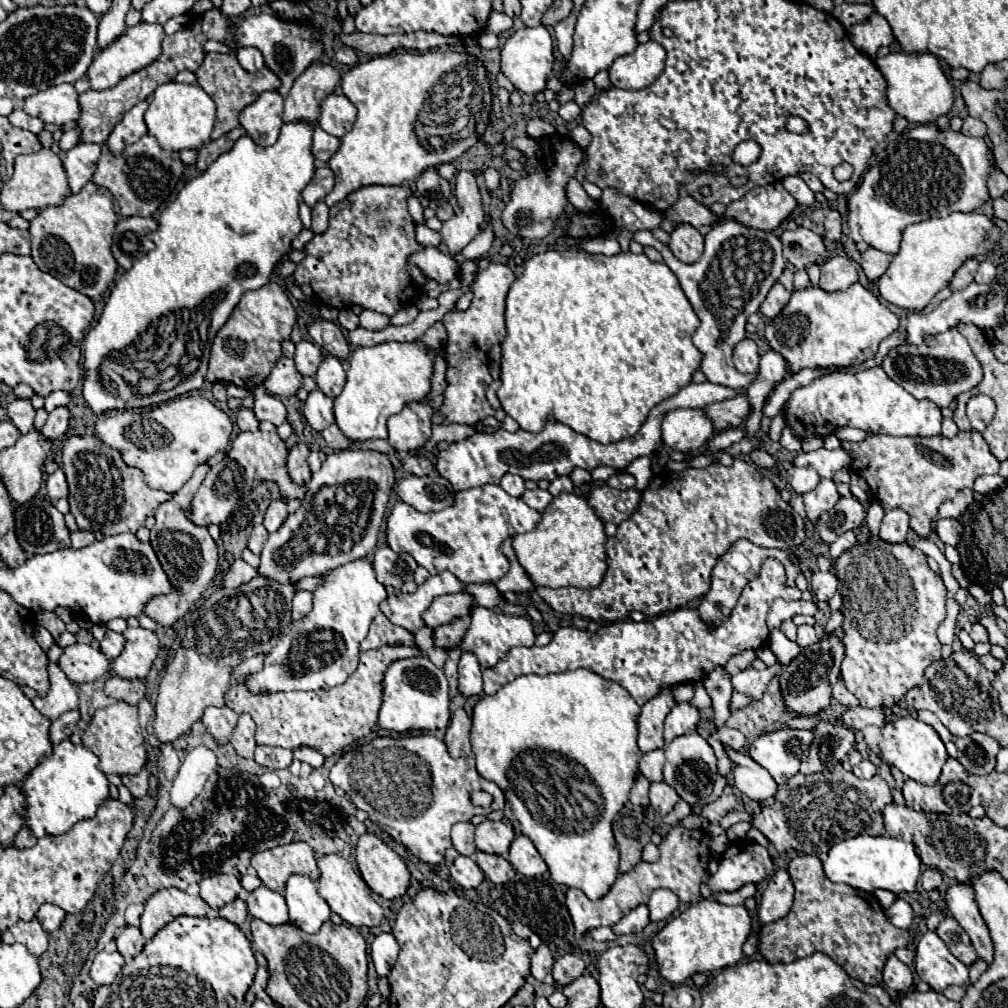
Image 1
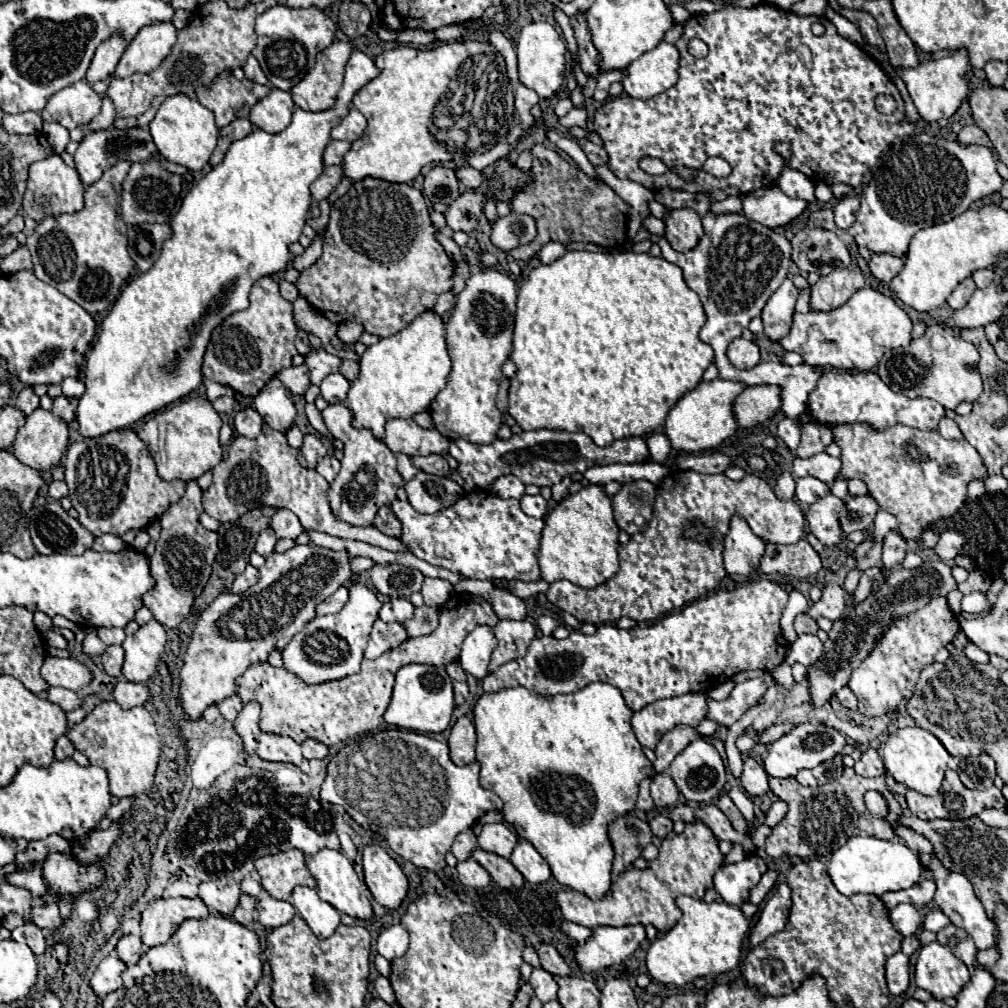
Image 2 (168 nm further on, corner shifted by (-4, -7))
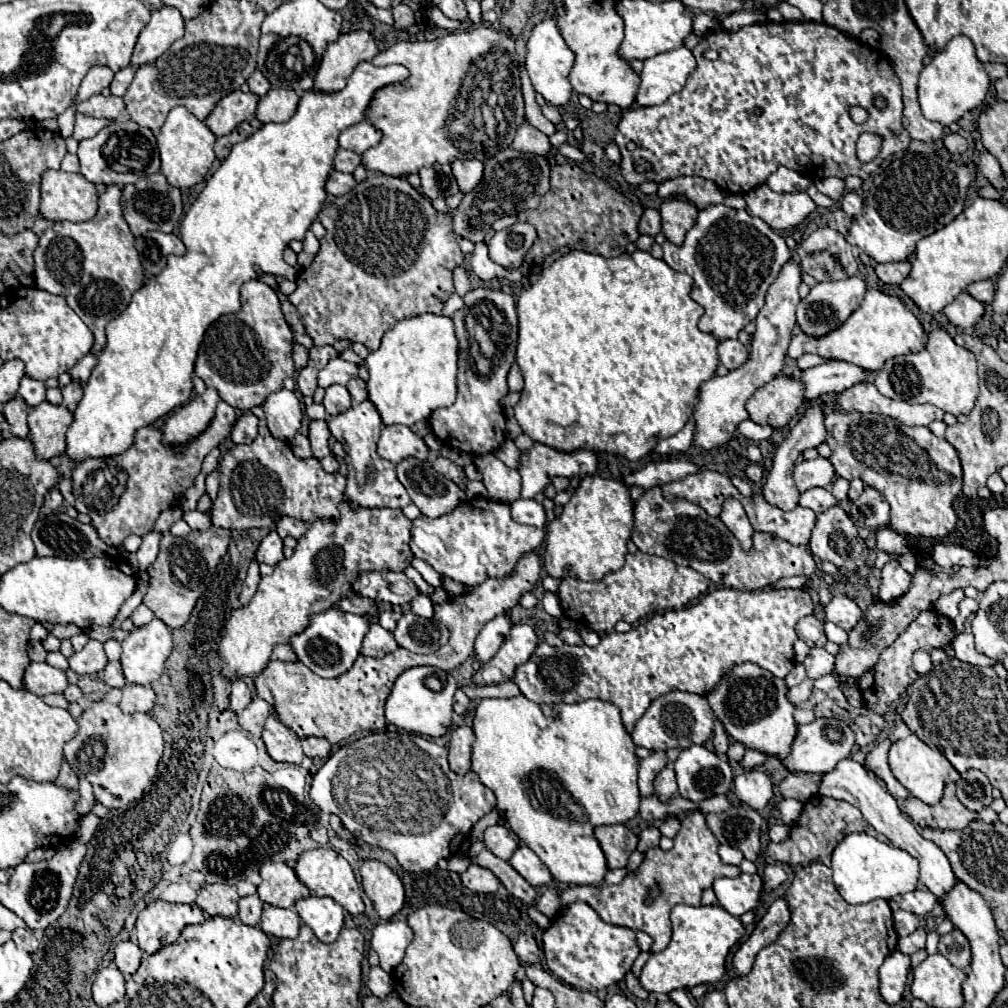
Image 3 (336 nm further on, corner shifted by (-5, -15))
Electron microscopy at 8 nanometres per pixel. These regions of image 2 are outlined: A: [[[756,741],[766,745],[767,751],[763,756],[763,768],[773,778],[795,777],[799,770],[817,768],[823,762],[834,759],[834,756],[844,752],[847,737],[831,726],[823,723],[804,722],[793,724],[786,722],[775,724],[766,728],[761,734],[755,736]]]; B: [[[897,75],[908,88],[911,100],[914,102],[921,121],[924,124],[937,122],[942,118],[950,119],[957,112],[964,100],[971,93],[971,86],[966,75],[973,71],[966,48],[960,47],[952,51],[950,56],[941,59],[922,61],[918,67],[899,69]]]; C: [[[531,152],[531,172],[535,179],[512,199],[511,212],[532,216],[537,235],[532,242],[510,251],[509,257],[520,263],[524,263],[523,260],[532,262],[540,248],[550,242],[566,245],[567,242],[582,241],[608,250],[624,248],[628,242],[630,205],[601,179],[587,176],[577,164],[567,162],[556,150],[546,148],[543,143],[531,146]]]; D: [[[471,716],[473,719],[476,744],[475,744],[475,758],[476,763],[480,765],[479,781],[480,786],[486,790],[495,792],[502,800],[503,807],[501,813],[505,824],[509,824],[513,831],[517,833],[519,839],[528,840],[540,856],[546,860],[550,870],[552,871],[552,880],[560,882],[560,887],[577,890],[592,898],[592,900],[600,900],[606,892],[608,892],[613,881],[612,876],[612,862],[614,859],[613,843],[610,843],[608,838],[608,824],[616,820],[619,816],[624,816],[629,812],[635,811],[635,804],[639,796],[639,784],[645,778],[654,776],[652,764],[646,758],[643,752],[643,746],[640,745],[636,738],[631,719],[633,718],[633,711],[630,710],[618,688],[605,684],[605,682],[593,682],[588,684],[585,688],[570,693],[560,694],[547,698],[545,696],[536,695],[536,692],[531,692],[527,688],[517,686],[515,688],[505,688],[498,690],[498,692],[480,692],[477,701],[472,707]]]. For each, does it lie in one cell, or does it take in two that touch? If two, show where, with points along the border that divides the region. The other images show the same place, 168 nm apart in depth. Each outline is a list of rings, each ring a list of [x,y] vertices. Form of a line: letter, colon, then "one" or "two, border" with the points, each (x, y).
A: two, border (794, 724), (777, 739), (766, 745)
B: one
C: one
D: one

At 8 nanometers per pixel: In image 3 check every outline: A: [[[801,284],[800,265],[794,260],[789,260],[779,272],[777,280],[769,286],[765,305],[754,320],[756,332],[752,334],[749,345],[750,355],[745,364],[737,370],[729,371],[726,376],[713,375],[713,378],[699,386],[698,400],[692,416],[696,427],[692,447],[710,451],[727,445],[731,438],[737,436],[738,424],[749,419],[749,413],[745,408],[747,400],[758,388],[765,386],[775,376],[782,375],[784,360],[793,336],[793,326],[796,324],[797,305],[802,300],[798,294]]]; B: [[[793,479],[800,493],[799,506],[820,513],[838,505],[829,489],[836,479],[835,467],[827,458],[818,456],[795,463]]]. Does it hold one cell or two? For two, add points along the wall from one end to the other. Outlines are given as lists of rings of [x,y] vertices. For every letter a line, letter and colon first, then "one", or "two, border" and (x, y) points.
A: one
B: two, border (828, 488), (816, 486), (800, 493)

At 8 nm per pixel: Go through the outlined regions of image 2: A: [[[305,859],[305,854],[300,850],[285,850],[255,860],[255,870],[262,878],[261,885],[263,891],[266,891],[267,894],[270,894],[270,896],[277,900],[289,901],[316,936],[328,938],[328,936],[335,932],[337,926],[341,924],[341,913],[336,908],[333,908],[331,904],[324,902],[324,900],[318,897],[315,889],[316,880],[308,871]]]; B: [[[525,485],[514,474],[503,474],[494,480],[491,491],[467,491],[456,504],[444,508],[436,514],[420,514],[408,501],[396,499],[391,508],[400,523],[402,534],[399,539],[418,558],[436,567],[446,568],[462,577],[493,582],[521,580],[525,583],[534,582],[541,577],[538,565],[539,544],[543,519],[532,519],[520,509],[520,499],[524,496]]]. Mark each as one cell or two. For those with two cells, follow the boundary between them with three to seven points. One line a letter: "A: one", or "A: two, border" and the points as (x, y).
A: two, border (314, 889), (307, 885), (297, 885), (291, 892), (289, 900)
B: two, border (491, 490), (500, 497), (513, 497), (518, 501)

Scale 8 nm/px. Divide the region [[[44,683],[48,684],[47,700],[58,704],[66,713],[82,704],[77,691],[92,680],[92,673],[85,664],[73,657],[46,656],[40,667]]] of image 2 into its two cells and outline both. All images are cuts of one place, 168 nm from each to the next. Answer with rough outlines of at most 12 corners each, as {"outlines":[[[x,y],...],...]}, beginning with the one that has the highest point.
{"outlines":[[[46,656],[40,674],[48,687],[78,691],[92,680],[73,657]],[[48,687],[47,700],[66,713],[82,704],[77,691]]]}

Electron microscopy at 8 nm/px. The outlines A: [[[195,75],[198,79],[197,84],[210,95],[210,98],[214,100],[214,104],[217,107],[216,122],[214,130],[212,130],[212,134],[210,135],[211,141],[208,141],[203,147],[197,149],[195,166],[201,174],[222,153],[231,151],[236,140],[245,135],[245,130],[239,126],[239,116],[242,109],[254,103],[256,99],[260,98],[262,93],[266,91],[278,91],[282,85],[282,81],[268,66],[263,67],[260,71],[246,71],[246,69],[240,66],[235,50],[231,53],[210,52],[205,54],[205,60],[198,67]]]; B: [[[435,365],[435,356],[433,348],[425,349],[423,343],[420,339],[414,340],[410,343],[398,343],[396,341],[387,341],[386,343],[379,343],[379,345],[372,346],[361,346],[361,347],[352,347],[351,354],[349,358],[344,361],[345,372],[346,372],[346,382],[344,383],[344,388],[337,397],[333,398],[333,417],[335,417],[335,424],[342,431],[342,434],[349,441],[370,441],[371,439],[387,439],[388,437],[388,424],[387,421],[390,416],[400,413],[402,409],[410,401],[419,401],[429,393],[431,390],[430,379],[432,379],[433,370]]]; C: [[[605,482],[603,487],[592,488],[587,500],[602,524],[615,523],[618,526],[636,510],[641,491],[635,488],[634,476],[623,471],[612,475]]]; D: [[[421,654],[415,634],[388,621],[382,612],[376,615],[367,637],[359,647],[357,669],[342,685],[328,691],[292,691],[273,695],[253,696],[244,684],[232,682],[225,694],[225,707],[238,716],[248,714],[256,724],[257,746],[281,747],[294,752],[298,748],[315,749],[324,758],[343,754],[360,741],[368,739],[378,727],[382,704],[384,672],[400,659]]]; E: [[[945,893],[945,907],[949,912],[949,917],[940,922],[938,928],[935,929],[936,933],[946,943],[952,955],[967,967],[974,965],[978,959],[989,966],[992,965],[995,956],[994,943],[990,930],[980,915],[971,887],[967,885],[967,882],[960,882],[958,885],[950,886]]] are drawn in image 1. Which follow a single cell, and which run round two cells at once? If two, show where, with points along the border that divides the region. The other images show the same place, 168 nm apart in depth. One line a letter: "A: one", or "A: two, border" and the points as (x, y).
A: two, border (239, 126), (225, 133), (211, 140)
B: one
C: two, border (606, 484), (620, 490), (634, 488)
D: two, border (416, 648), (414, 646), (396, 644), (379, 646), (359, 652)
E: two, border (949, 916), (968, 935), (979, 958)

